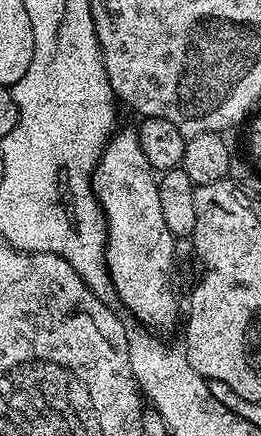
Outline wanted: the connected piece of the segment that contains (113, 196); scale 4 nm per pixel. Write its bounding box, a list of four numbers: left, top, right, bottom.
[93,130,179,333]

